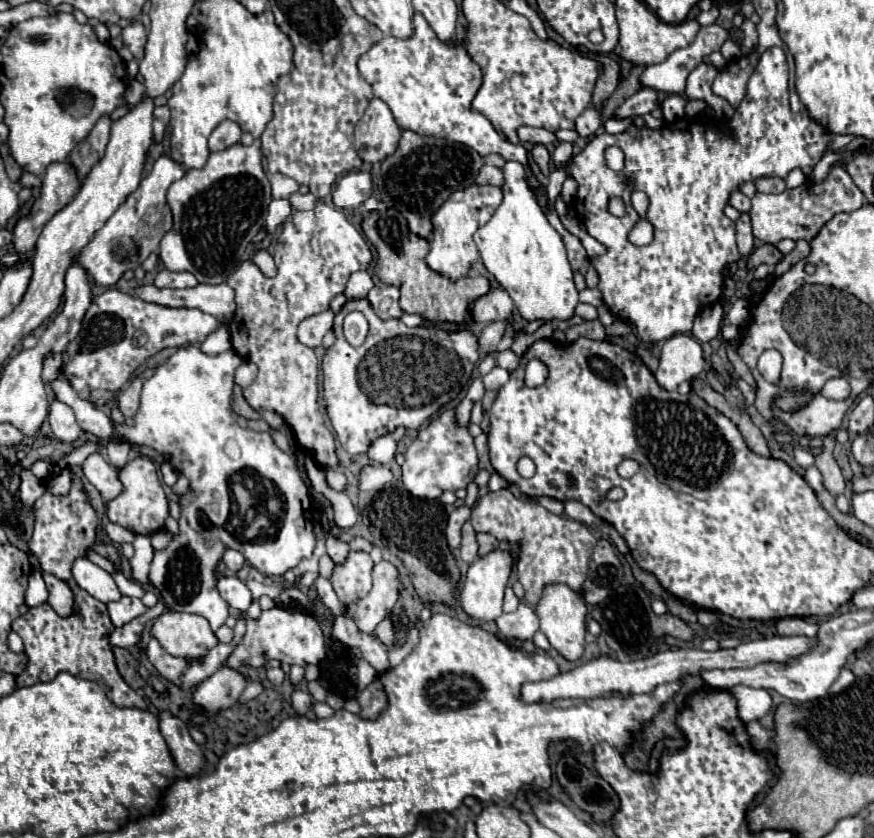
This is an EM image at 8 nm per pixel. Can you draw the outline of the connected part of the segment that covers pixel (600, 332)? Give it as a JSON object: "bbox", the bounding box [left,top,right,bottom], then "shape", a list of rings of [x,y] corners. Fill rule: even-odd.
{"bbox":[566,321,606,343],"shape":[[[584,321],[582,325],[574,325],[566,331],[566,339],[572,343],[580,337],[588,337],[588,339],[606,339],[604,333],[604,325],[600,321]]]}

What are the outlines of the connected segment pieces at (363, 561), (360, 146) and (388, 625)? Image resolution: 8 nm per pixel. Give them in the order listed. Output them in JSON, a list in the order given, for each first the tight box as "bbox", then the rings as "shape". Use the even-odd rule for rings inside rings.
[{"bbox":[330,551,370,605],"shape":[[[352,551],[344,565],[334,567],[334,575],[330,579],[336,595],[344,605],[364,597],[370,591],[370,555]]]},{"bbox":[354,99,402,163],"shape":[[[372,99],[364,117],[356,125],[354,143],[362,161],[378,163],[396,151],[402,137],[400,127],[394,121],[392,111],[380,99]]]},{"bbox":[372,619,396,645],"shape":[[[384,619],[384,621],[380,621],[380,625],[372,631],[372,635],[380,641],[380,643],[384,643],[384,645],[396,645],[396,635],[394,635],[394,621],[392,619]]]}]

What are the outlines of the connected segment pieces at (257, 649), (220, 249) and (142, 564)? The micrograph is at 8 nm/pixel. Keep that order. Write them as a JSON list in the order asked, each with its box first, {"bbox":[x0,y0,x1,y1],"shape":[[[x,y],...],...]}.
[{"bbox":[226,607,326,669],"shape":[[[274,607],[270,611],[264,611],[260,619],[248,619],[246,621],[246,635],[242,643],[234,649],[234,653],[228,657],[226,665],[232,669],[238,669],[240,665],[252,665],[252,667],[264,667],[266,657],[278,659],[278,661],[290,661],[290,665],[318,665],[326,657],[326,641],[322,637],[322,629],[318,621],[302,611],[302,609],[288,609],[288,607]]]},{"bbox":[158,139,272,285],"shape":[[[258,139],[250,147],[232,145],[228,149],[210,153],[202,169],[186,169],[186,175],[170,185],[166,199],[174,215],[174,227],[162,237],[158,251],[168,271],[188,271],[198,279],[198,283],[220,285],[240,265],[248,243],[264,225],[268,203],[272,201],[270,181],[262,171],[260,157],[262,151]]]},{"bbox":[130,535,154,581],"shape":[[[134,535],[134,557],[130,559],[132,565],[132,573],[136,581],[148,581],[148,569],[150,569],[150,561],[154,555],[152,543],[150,543],[150,535]]]}]

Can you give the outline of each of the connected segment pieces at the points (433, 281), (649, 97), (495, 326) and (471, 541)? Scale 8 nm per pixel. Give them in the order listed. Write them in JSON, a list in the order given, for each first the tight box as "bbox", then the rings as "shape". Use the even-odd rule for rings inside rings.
[{"bbox":[362,209,490,323],"shape":[[[388,209],[386,213],[370,211],[362,221],[362,231],[366,239],[378,251],[378,277],[382,283],[394,283],[400,289],[400,307],[402,311],[410,311],[420,315],[426,321],[438,323],[468,323],[472,317],[472,305],[476,297],[488,293],[490,285],[486,277],[462,277],[452,283],[446,277],[438,275],[426,265],[428,241],[410,233],[404,217],[396,209]]]},{"bbox":[616,89,658,119],"shape":[[[640,89],[632,97],[628,97],[616,111],[616,119],[628,119],[638,115],[648,115],[652,109],[658,107],[658,95],[654,89]]]},{"bbox":[478,321,510,355],"shape":[[[494,321],[494,323],[488,323],[480,331],[480,335],[478,335],[478,351],[482,355],[488,355],[488,353],[492,353],[496,349],[498,341],[502,339],[502,333],[504,333],[506,323],[510,323],[510,321]]]},{"bbox":[460,521,478,563],"shape":[[[466,521],[462,527],[462,547],[460,547],[460,557],[466,563],[472,563],[478,557],[478,543],[476,543],[476,531],[472,525]]]}]

